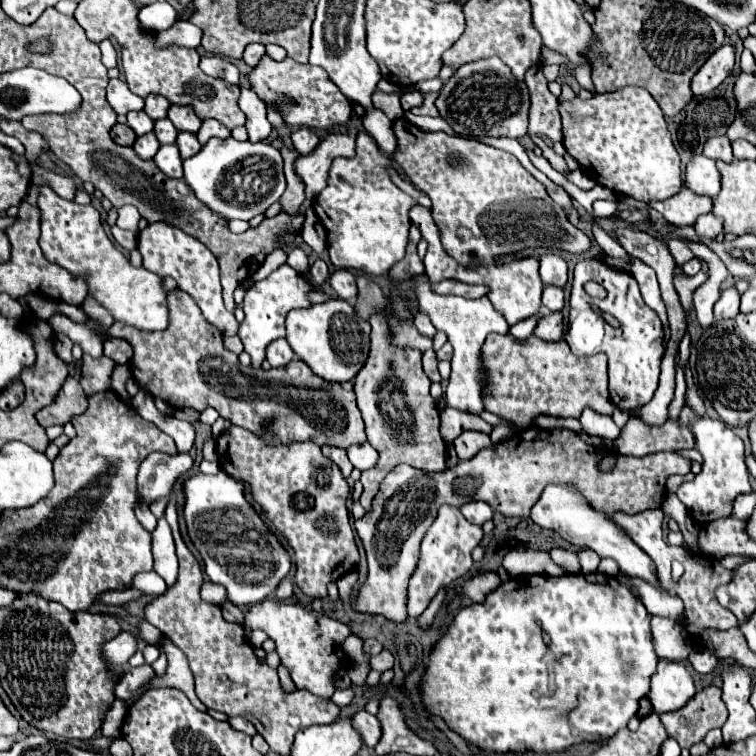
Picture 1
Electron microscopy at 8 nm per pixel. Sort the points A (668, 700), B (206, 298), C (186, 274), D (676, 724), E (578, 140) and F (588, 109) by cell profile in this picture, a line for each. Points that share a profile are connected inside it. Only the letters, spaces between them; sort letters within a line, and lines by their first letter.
A
B C
D
E F

